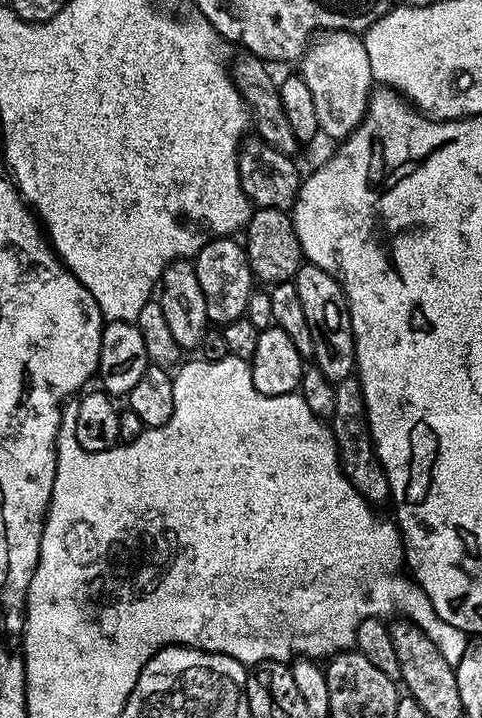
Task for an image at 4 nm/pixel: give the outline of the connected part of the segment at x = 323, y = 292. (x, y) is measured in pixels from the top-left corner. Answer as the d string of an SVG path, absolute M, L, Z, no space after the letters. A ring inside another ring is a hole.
M307 262L301 263L300 269L296 271L294 283L306 314L306 323L310 325L310 338L314 342L311 355L314 366L331 384L342 382L356 371L352 316L348 312L348 300L344 297L342 286L334 277L326 274L326 270Z

